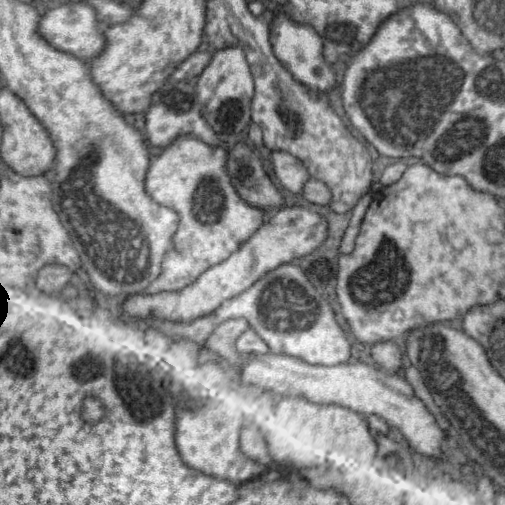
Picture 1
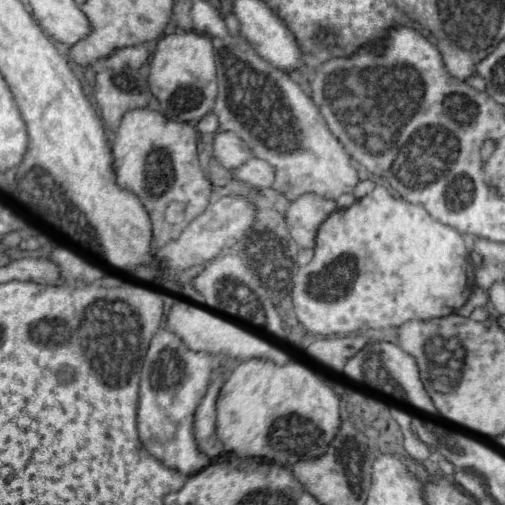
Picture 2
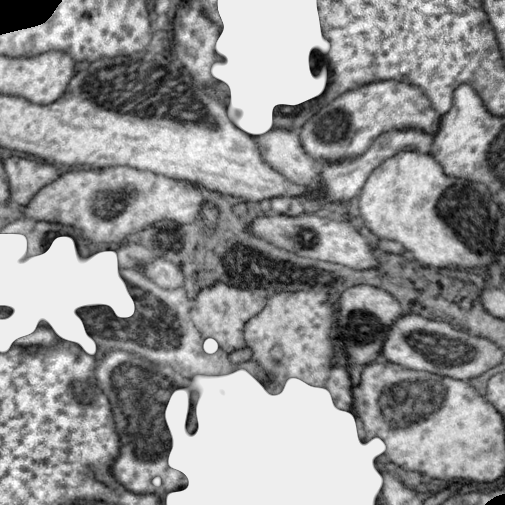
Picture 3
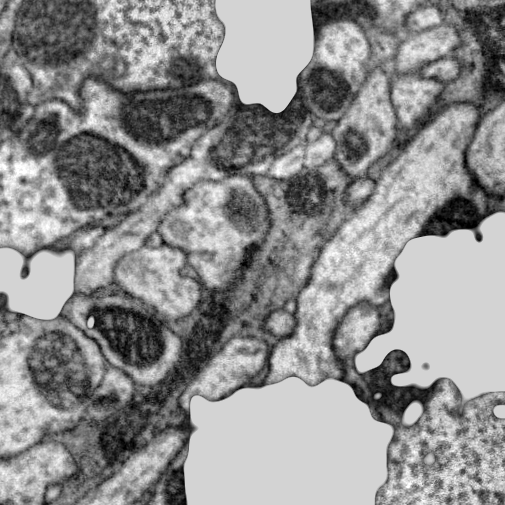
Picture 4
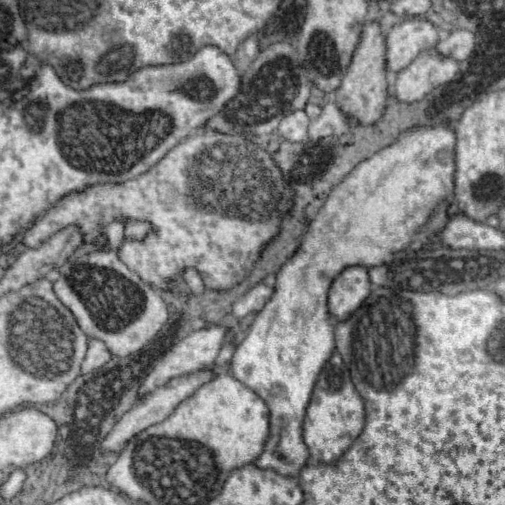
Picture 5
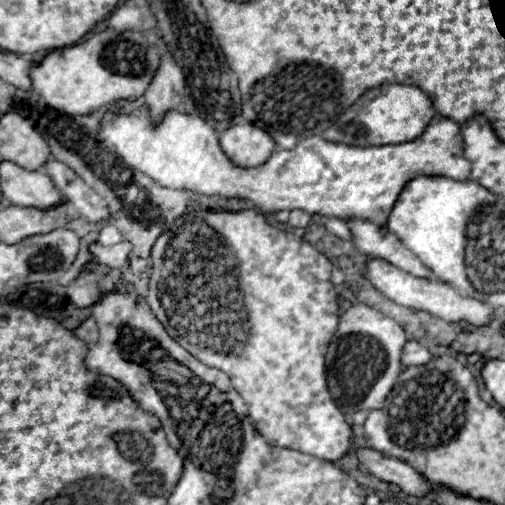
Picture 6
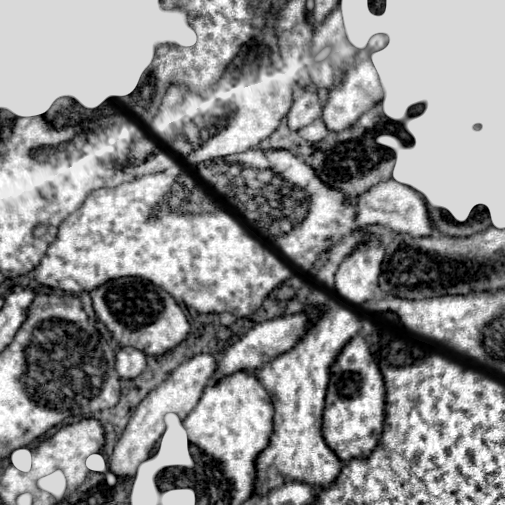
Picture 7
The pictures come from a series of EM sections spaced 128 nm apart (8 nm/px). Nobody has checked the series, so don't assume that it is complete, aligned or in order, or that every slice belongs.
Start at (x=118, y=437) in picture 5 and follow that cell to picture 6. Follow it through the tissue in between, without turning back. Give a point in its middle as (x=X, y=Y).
(x=373, y=240)

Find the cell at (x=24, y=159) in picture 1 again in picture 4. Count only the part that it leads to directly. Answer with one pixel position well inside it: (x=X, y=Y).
(x=493, y=156)

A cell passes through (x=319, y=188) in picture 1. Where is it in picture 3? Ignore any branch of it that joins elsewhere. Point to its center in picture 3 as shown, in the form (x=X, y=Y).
(x=167, y=274)

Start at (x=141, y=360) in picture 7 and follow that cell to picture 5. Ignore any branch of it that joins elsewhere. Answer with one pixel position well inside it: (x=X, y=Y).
(x=98, y=355)

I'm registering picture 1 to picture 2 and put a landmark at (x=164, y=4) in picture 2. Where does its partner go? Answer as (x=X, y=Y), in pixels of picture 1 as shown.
(x=203, y=12)

